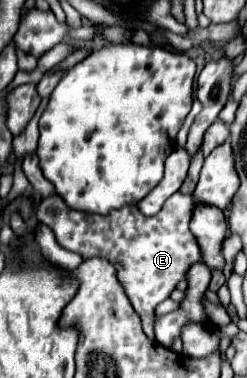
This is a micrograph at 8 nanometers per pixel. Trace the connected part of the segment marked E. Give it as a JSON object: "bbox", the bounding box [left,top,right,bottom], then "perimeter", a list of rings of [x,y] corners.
{"bbox":[37,191,201,339],"perimeter":[[[181,191],[173,193],[165,201],[163,209],[153,217],[145,217],[135,205],[125,205],[117,211],[111,211],[109,215],[83,213],[67,207],[59,195],[41,199],[37,207],[37,217],[41,217],[43,225],[47,225],[49,229],[61,229],[61,247],[79,253],[83,259],[105,257],[115,265],[117,277],[133,309],[143,321],[143,331],[151,339],[151,317],[155,307],[171,295],[179,281],[185,279],[189,267],[201,261],[201,249],[197,245],[197,239],[189,231],[191,213],[193,197]]]}

